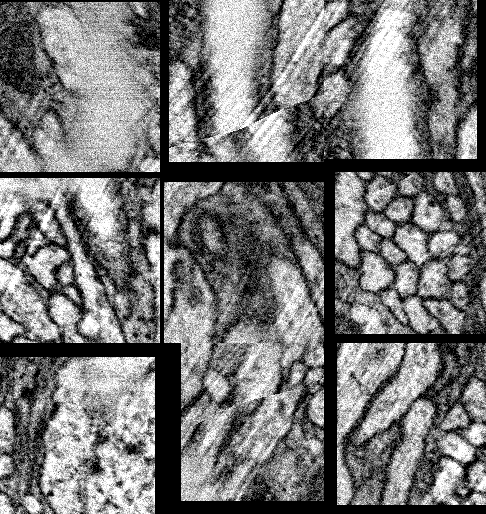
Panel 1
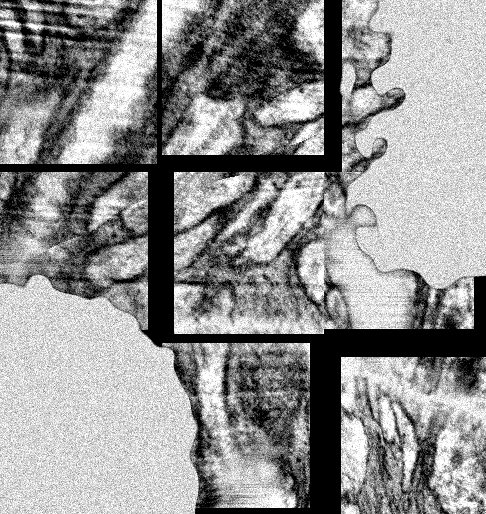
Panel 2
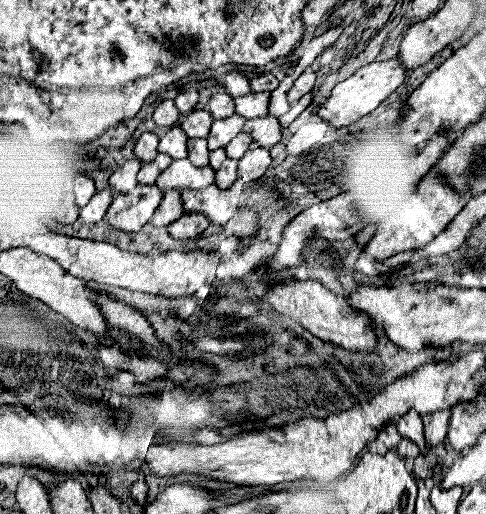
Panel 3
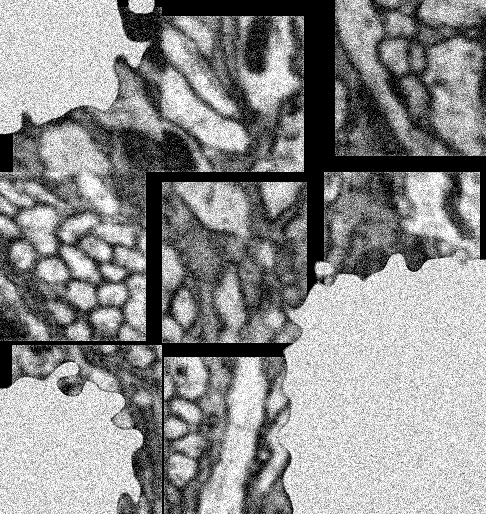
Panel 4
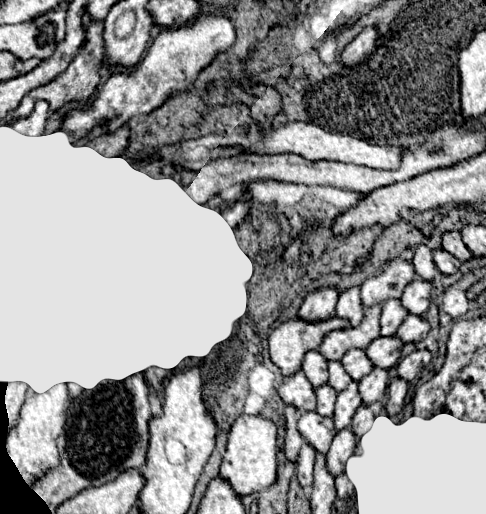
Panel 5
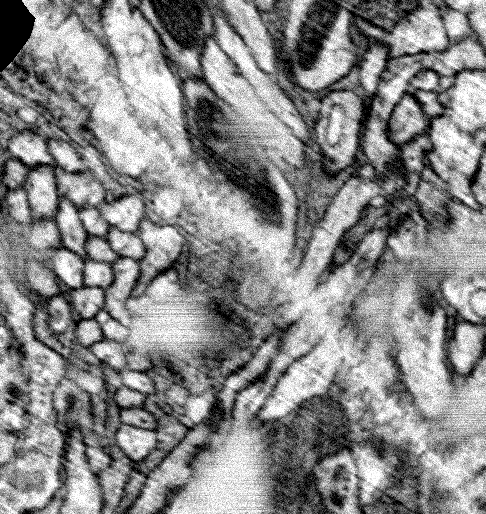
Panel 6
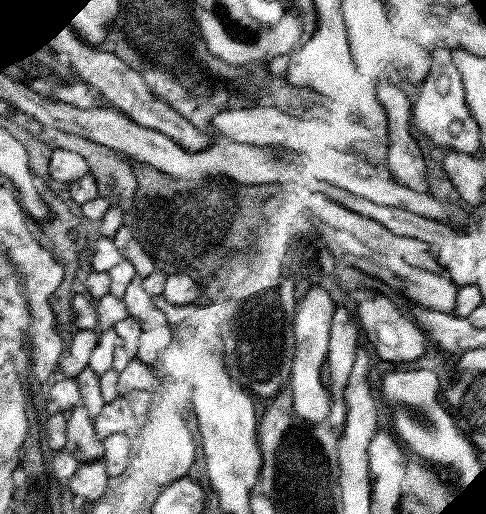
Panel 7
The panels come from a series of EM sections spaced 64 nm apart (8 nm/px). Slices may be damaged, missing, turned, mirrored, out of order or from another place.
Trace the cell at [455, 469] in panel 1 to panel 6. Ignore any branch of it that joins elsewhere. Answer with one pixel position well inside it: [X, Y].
[135, 351]

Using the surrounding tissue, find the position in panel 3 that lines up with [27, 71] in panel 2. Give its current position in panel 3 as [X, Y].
[204, 495]

